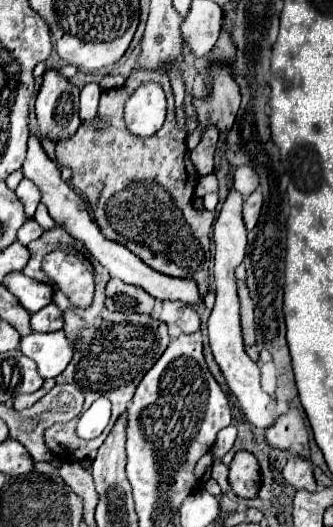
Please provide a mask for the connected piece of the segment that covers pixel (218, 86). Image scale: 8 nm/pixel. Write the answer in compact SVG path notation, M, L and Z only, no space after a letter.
M219 67L219 71L213 77L211 95L205 97L203 101L193 99L193 105L197 107L199 125L197 125L197 131L187 139L189 149L195 149L207 125L215 123L219 131L229 131L233 127L235 115L241 105L241 93L239 93L239 85L233 81L229 67Z

